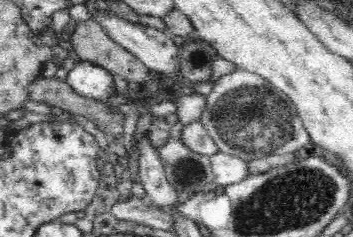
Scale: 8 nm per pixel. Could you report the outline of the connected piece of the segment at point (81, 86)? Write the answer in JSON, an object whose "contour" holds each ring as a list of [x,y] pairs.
{"contour":[[[77,61],[75,67],[67,72],[65,82],[76,94],[86,98],[105,103],[115,97],[112,74],[89,61]]]}

